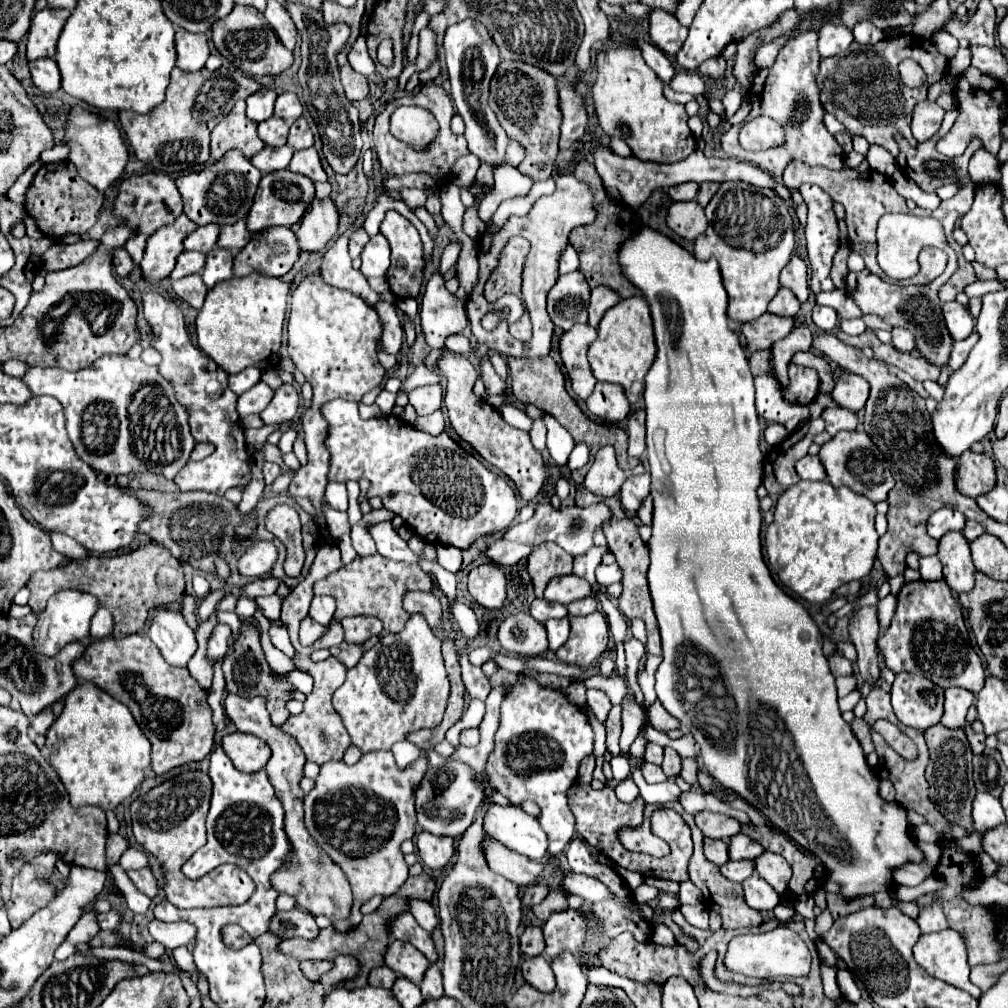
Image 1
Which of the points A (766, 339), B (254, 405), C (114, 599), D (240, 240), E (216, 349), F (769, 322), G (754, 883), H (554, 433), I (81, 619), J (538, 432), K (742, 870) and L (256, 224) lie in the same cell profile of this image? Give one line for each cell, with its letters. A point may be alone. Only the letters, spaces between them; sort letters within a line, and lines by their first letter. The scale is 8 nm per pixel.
A F
B
C
D
E
G
H
I
J
K
L

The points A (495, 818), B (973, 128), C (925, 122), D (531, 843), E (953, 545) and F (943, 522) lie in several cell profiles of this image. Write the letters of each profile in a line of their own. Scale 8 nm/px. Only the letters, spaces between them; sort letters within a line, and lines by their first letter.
A D
B
C
E
F

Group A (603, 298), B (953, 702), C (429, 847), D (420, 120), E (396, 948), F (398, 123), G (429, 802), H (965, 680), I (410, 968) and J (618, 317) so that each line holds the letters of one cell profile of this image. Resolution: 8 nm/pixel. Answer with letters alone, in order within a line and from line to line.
A
B
C
D F
E I
G
H
J

